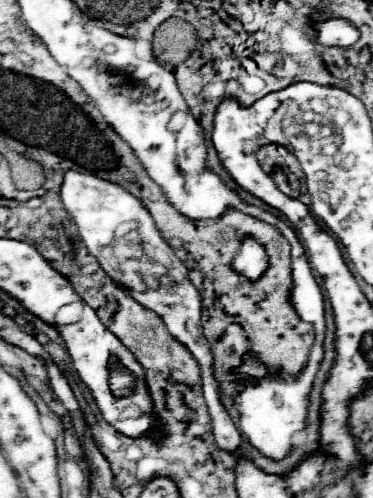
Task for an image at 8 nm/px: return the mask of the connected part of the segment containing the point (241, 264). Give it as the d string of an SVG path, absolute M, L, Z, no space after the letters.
M245 237L245 241L241 243L241 249L233 261L233 269L237 269L237 273L249 277L251 281L261 277L261 273L267 269L267 257L265 257L263 245L253 241L253 237L251 239Z

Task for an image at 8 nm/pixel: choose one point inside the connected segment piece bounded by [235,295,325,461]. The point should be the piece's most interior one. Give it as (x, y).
(271, 409)

